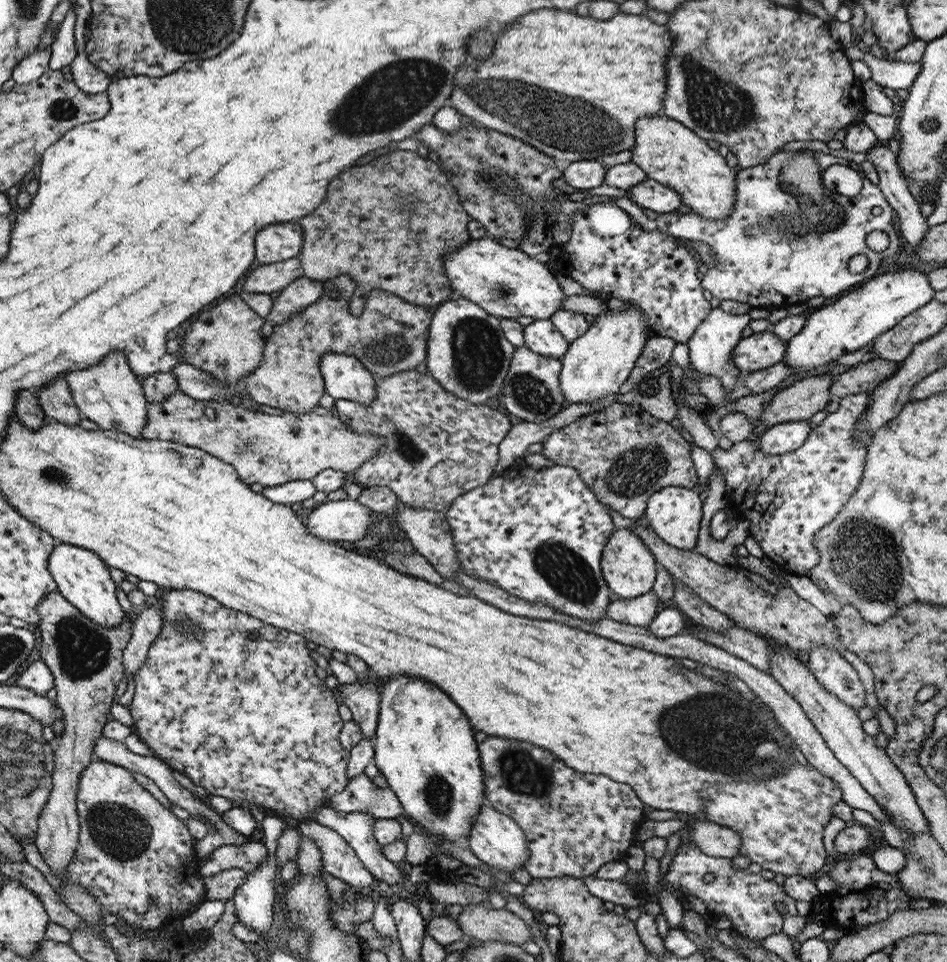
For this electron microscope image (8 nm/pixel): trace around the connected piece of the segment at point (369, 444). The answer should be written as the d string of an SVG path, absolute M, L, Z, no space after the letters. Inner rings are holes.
M180 389L160 403L148 402L147 419L141 438L178 442L204 450L235 467L249 487L252 484L272 487L293 480L311 480L326 469L350 475L385 446L383 437L355 431L333 409L318 406L309 413L281 411L280 414L267 414L222 400L199 401ZM207 406L214 408L214 420L206 417Z

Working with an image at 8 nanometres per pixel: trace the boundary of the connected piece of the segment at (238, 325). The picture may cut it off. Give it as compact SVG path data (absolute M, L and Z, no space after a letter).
M232 295L211 310L200 313L186 331L184 346L180 350L184 363L212 373L222 385L236 385L254 373L263 362L267 338L262 334L266 319L258 316L240 295Z

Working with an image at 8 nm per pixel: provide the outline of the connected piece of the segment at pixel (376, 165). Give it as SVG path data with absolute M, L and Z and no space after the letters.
M393 151L371 160L365 166L352 166L352 170L344 170L335 178L328 185L322 205L298 220L303 228L303 250L288 260L258 265L244 280L242 292L270 294L284 290L300 277L328 281L348 275L360 283L356 298L352 298L352 314L364 313L372 289L396 294L405 302L416 305L437 305L453 298L452 286L444 274L442 261L446 253L460 249L470 240L467 230L470 220L441 166L416 151Z

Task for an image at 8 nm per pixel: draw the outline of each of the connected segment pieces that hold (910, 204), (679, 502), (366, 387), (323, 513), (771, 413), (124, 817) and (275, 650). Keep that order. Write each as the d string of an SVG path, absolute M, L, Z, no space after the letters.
M876 145L868 151L868 162L872 162L878 172L878 187L885 195L892 210L898 213L898 229L907 246L917 248L930 226L920 213L920 204L910 194L907 180L903 178L898 165L898 157L888 145Z
M680 485L667 486L652 494L647 502L644 518L651 529L670 546L680 550L692 550L698 542L698 534L703 517L703 502L695 488Z
M325 353L322 358L326 391L335 400L360 402L362 406L376 400L376 376L352 355Z
M346 499L322 502L313 508L313 511L308 515L307 529L311 531L312 535L326 539L331 542L356 542L362 540L369 534L370 526L372 526L373 510L358 501L358 499Z
M826 373L804 377L790 387L778 391L771 401L763 406L758 425L761 429L797 420L808 420L832 400L830 385L836 376Z
M100 759L88 765L79 781L78 813L79 848L66 877L88 889L102 904L104 914L122 917L136 932L151 933L158 931L168 918L186 912L202 900L204 884L198 878L194 840L186 824L146 792L127 767Z
M171 589L160 596L162 602L162 628L157 639L154 640L148 651L147 660L134 677L134 698L127 706L134 720L135 734L147 744L154 756L160 758L173 770L191 778L192 781L204 787L210 795L224 796L233 800L244 800L275 812L274 816L296 817L298 822L312 818L312 811L329 806L329 798L347 789L348 761L350 752L338 742L338 734L342 728L342 718L338 716L338 702L334 694L328 690L324 680L320 680L316 674L316 662L310 658L310 650L306 648L304 635L295 631L281 629L264 623L253 615L244 611L232 610L224 606L211 595L190 589Z

